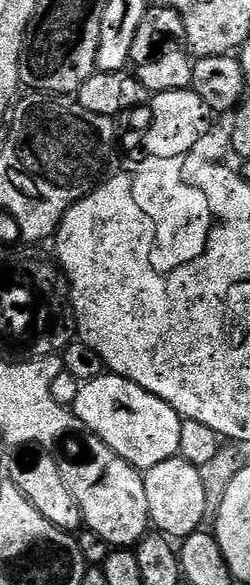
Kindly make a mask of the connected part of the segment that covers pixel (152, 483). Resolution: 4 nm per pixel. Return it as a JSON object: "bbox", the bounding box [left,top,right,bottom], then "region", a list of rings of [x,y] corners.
{"bbox":[142,457,209,541],"region":[[[176,457],[169,461],[161,461],[161,465],[153,465],[149,470],[142,472],[142,477],[145,485],[147,518],[150,526],[158,534],[182,541],[204,526],[203,518],[208,518],[209,512],[205,485],[201,482],[198,467],[194,467],[182,457]]]}

